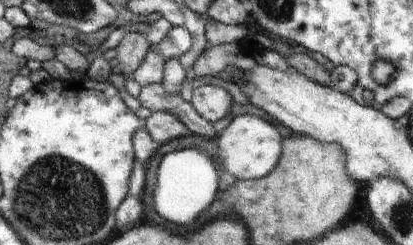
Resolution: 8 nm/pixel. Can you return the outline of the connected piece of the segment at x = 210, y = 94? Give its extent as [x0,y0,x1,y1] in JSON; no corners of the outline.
[189,85,233,123]

